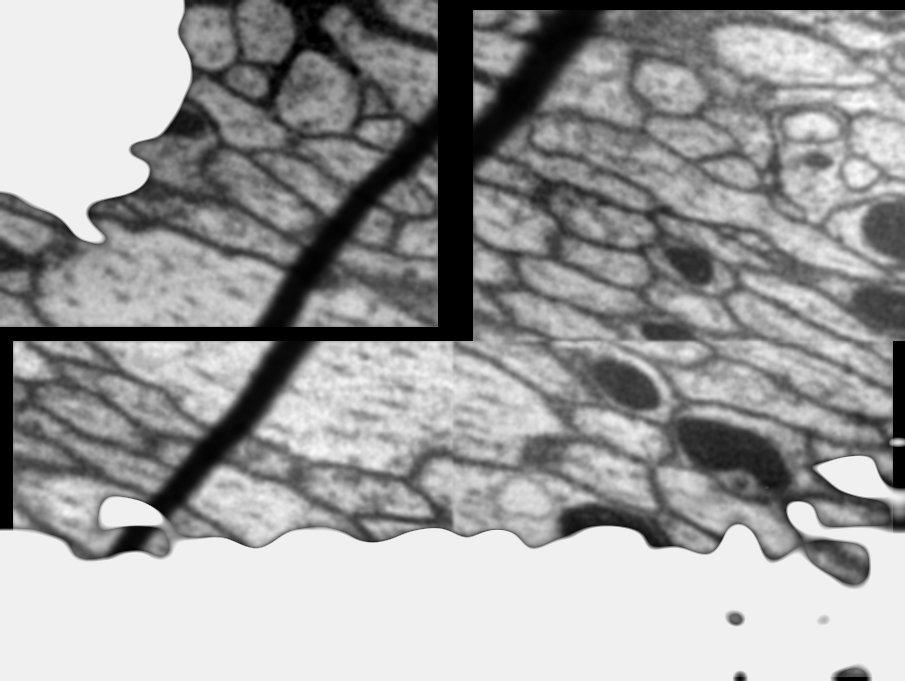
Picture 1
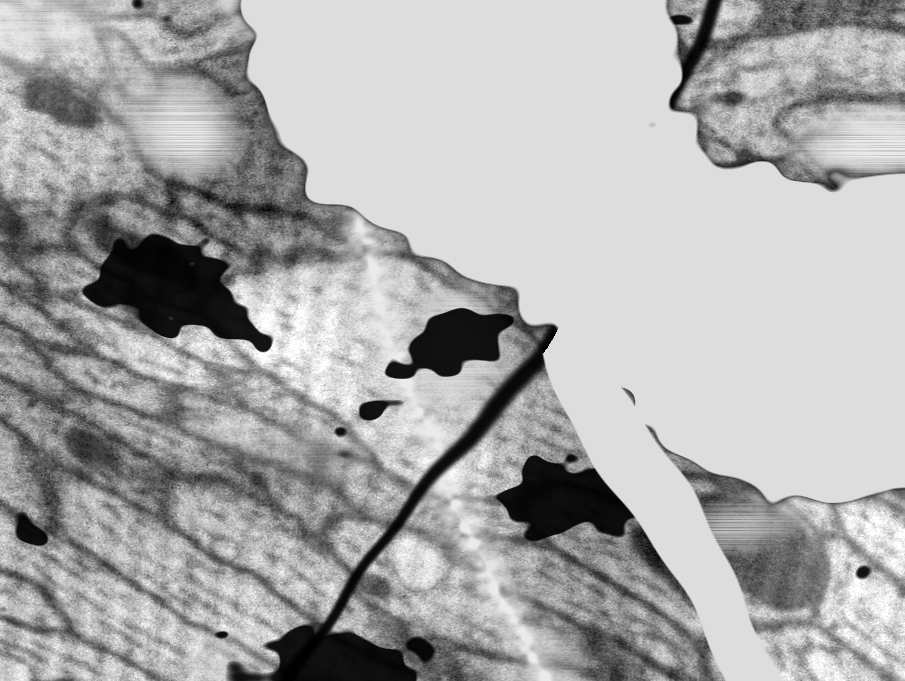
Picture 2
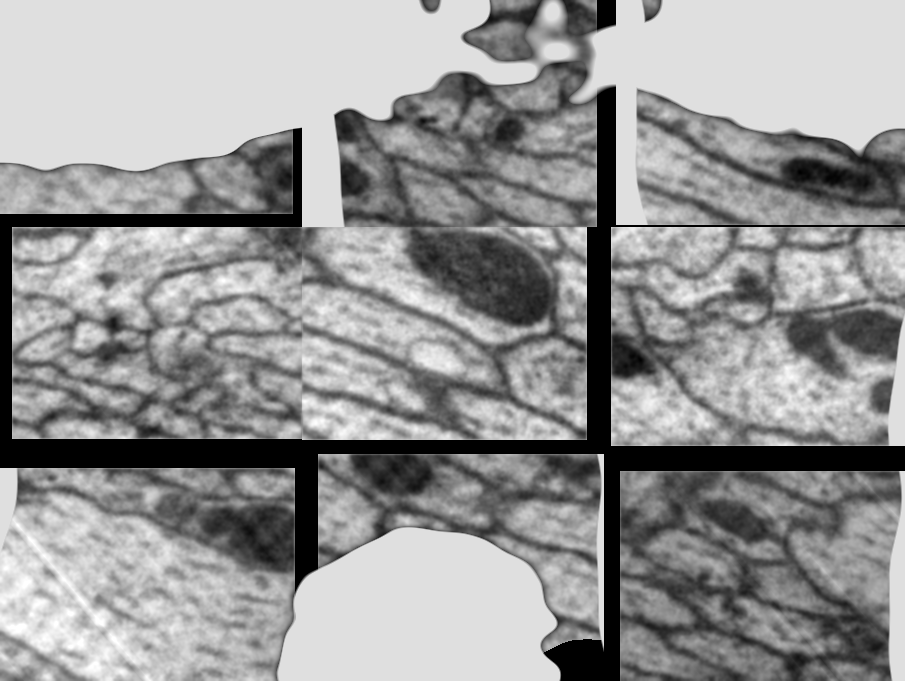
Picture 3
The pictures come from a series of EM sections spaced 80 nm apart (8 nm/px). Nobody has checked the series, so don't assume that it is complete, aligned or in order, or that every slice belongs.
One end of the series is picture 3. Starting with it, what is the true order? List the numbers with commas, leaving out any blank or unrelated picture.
3, 2, 1

